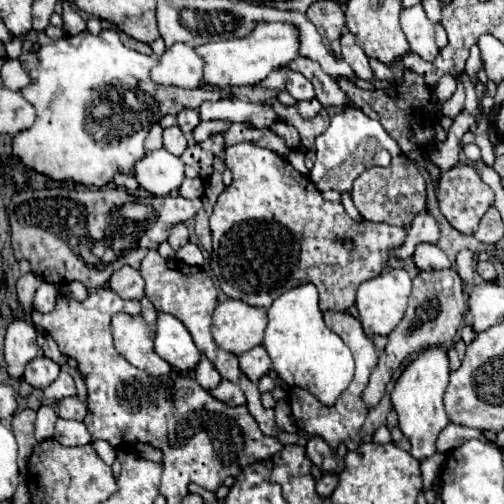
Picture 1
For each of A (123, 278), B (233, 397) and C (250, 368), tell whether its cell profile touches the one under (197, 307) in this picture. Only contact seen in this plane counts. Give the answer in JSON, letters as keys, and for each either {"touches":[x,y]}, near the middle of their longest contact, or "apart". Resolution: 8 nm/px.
{"A":{"touches":[143,281]},"B":{"touches":[239,388]},"C":{"touches":[244,373]}}

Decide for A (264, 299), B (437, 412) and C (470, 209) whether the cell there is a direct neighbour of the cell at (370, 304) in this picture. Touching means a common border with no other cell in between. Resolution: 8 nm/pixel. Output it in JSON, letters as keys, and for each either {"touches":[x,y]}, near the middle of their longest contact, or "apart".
{"A":{"touches":[365,281]},"B":"apart","C":"apart"}

